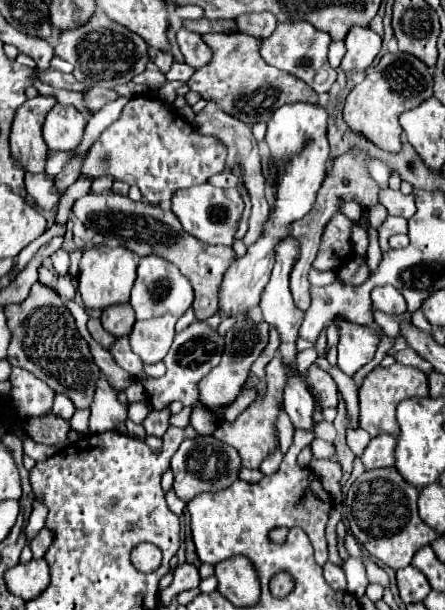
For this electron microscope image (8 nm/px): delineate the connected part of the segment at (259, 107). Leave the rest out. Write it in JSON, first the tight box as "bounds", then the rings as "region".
{"bounds":[189,32,317,124],"region":[[[231,32],[203,34],[203,42],[213,50],[213,58],[207,66],[195,70],[195,74],[189,80],[189,88],[199,92],[205,100],[215,100],[233,118],[245,124],[267,122],[273,116],[273,112],[287,102],[317,102],[317,92],[309,88],[305,82],[301,82],[301,78],[293,78],[293,74],[277,70],[261,58],[261,38]]]}

